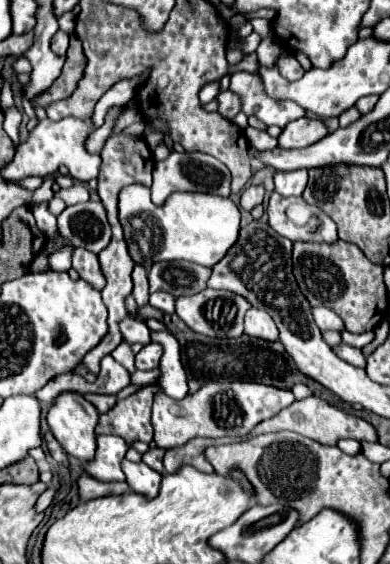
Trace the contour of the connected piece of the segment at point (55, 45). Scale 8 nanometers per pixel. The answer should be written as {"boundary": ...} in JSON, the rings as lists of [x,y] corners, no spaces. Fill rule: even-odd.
{"boundary":[[[57,32],[51,40],[51,48],[53,52],[57,52],[59,56],[63,56],[67,52],[67,46],[69,46],[69,36],[65,32]]]}

